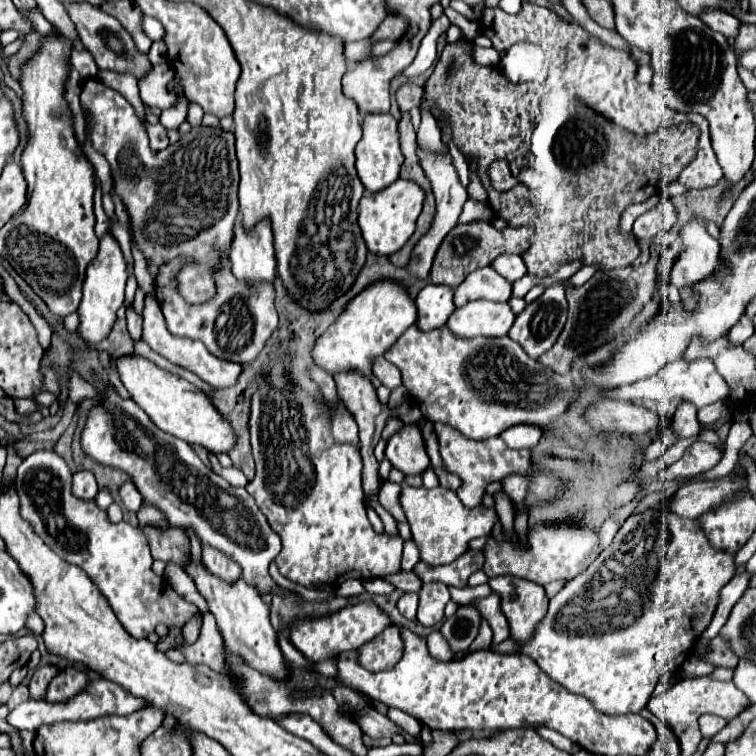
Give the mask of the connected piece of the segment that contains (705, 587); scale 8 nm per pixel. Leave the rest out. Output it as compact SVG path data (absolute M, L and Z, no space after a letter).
M648 508L638 516L630 516L590 568L570 580L550 600L550 610L530 642L516 646L504 640L494 646L494 652L522 652L532 656L552 680L568 692L586 696L604 714L638 714L652 696L658 678L682 666L688 656L686 652L710 624L722 586L726 586L734 574L734 556L714 550L696 520L682 520L668 508Z

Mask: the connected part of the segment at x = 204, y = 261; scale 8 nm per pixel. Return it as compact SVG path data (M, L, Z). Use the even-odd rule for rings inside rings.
M90 78L82 86L80 102L88 112L86 136L92 148L98 150L112 168L114 190L124 200L130 214L130 224L134 230L134 242L144 252L148 260L148 270L156 276L158 268L176 256L194 256L194 264L186 266L178 274L178 290L190 304L202 304L216 294L216 284L212 278L212 268L218 256L230 250L232 228L238 214L238 160L234 152L234 134L222 132L220 128L192 128L188 134L180 136L180 142L168 146L162 152L152 152L148 144L148 134L142 126L132 104L116 90L104 86L100 80Z

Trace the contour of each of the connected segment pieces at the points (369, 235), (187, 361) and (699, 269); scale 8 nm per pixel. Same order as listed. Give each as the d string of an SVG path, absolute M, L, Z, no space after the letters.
M400 178L394 184L390 184L388 188L374 192L374 194L366 194L360 200L358 224L360 224L362 236L366 240L366 246L372 254L390 256L390 254L398 252L410 240L410 236L416 230L416 220L422 212L424 196L426 194L422 192L422 188L418 184Z
M152 294L146 296L142 316L144 316L144 330L142 330L142 338L148 342L148 346L150 346L154 352L158 352L160 356L168 358L170 362L174 362L174 364L178 364L178 366L182 366L182 368L194 372L198 378L206 380L206 382L212 384L214 388L228 388L228 386L236 384L236 380L238 380L238 376L240 376L240 372L242 372L242 366L212 356L212 354L208 352L208 348L206 348L202 342L198 342L198 340L172 336L172 334L166 330L166 322L164 322L162 310L160 310L160 306L158 306L158 300L156 300Z
M702 220L688 222L680 236L686 242L686 250L672 268L672 285L678 288L684 309L693 311L698 306L698 294L692 286L706 280L706 276L714 276L722 268L720 246L706 232Z

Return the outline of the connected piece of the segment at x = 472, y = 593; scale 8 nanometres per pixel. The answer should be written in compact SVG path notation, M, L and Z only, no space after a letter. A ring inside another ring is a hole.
M488 583L476 587L467 586L467 588L462 589L450 586L450 596L456 604L470 604L472 598L484 598L492 593L493 591Z

